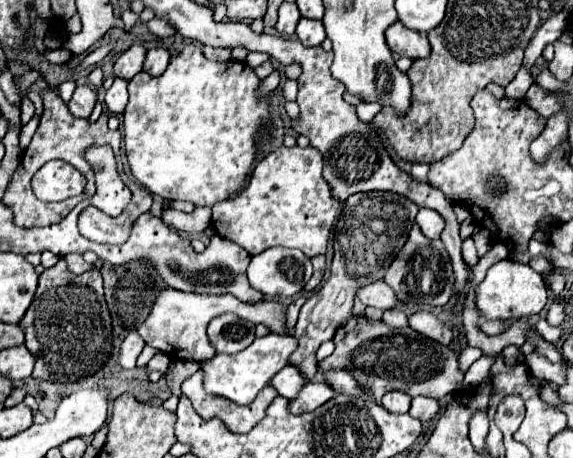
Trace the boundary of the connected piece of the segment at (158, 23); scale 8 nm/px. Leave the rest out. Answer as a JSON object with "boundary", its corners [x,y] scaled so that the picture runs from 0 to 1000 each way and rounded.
{"boundary":[[[267,39],[264,48],[257,48],[257,61],[260,61],[260,70],[264,70],[264,74],[271,74],[271,79],[281,79],[281,83],[309,74],[305,66],[298,66],[298,57],[291,57],[291,52],[288,52],[284,44],[277,44],[277,39]]]}

